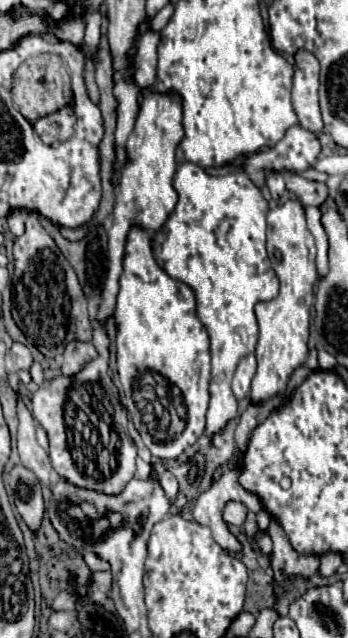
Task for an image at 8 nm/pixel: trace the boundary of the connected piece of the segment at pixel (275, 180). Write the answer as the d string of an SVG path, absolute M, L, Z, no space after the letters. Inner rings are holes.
M268 175L268 177L266 177L266 187L270 189L272 197L278 201L278 197L282 195L282 191L286 189L286 187L284 187L284 177L280 177L280 175Z

